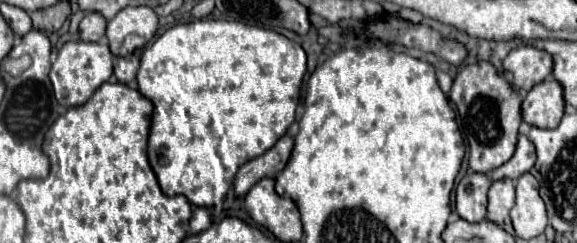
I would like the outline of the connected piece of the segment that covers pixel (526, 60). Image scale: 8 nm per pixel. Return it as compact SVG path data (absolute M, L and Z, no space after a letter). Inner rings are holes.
M519 45L517 49L513 49L505 61L503 61L505 73L513 75L513 89L525 89L529 91L533 85L541 83L545 77L551 75L553 71L553 59L549 53L539 51L535 47Z

